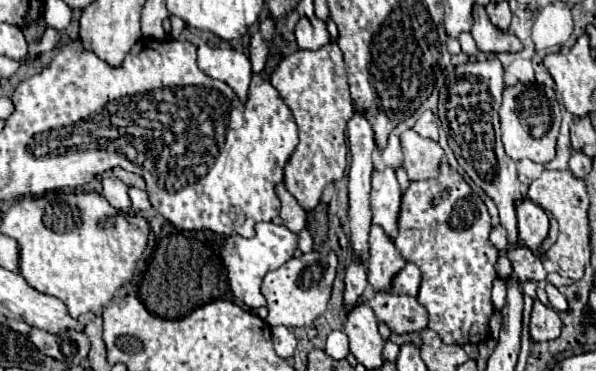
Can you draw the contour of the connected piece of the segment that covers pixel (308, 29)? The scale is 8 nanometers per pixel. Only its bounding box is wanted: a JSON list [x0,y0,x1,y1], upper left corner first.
[295,18,331,50]

